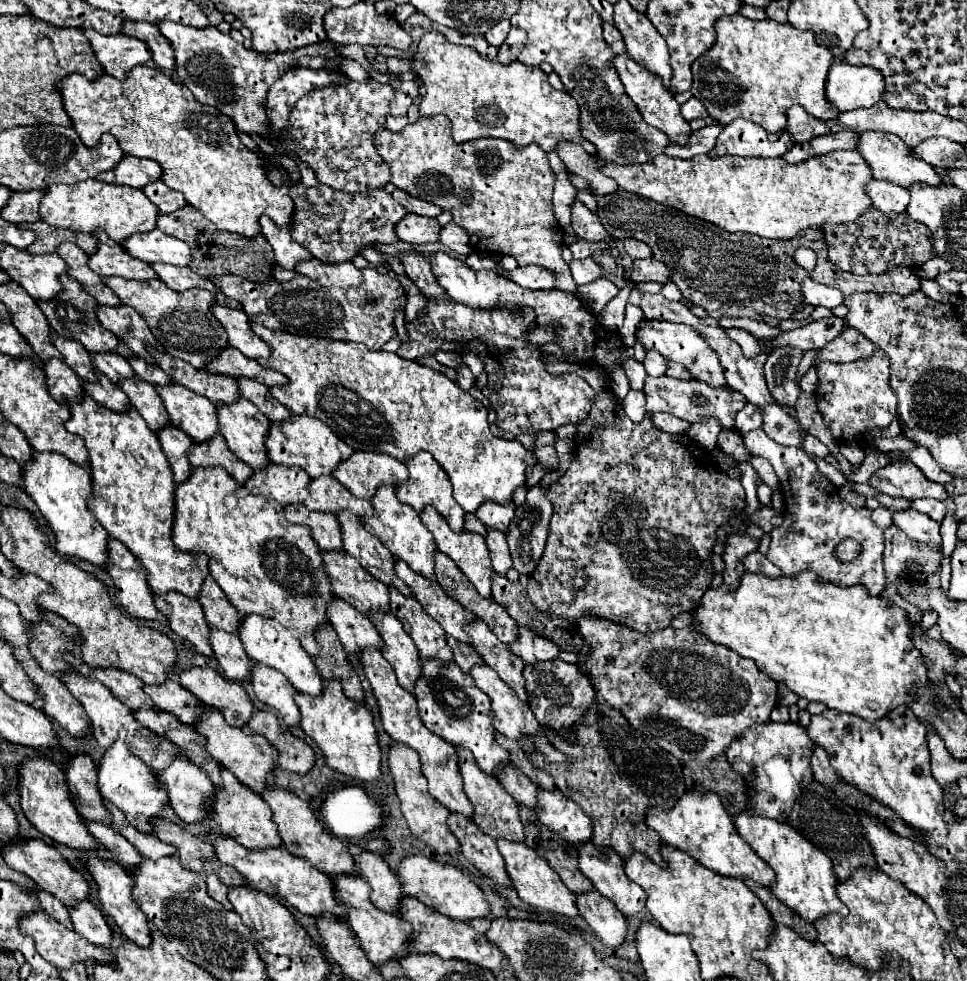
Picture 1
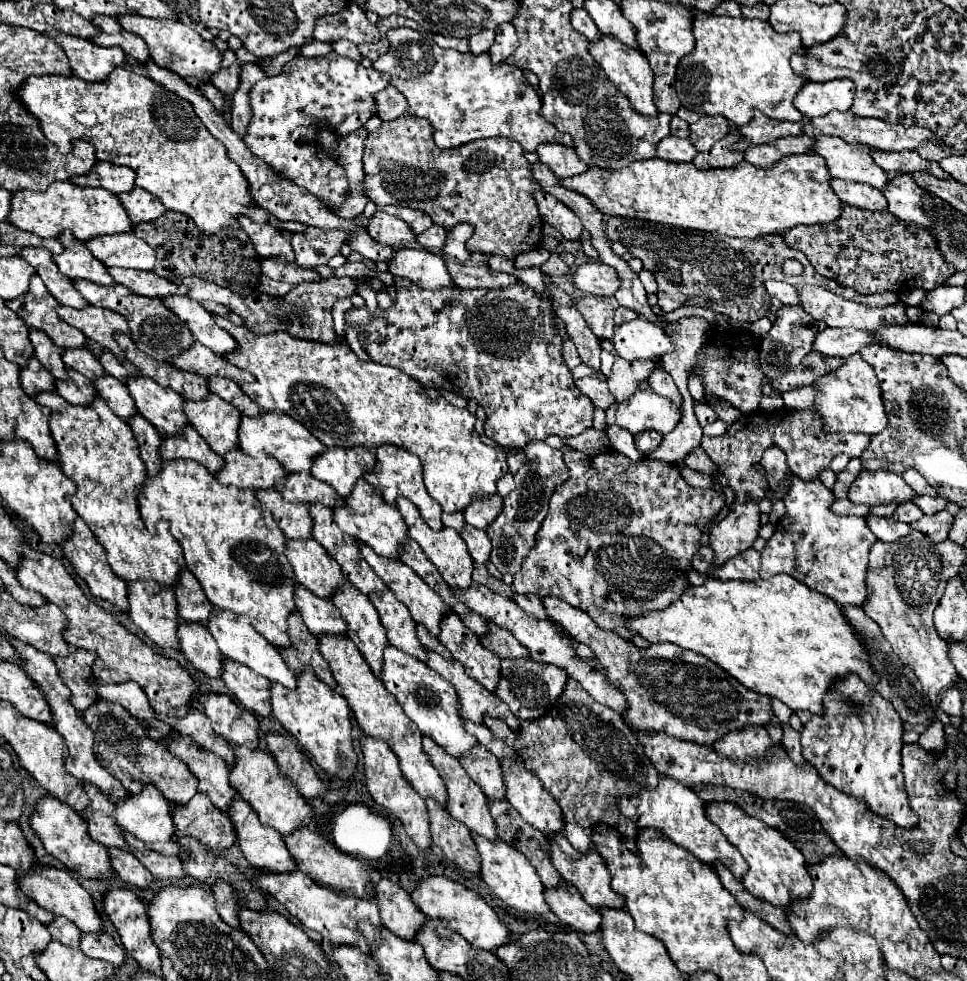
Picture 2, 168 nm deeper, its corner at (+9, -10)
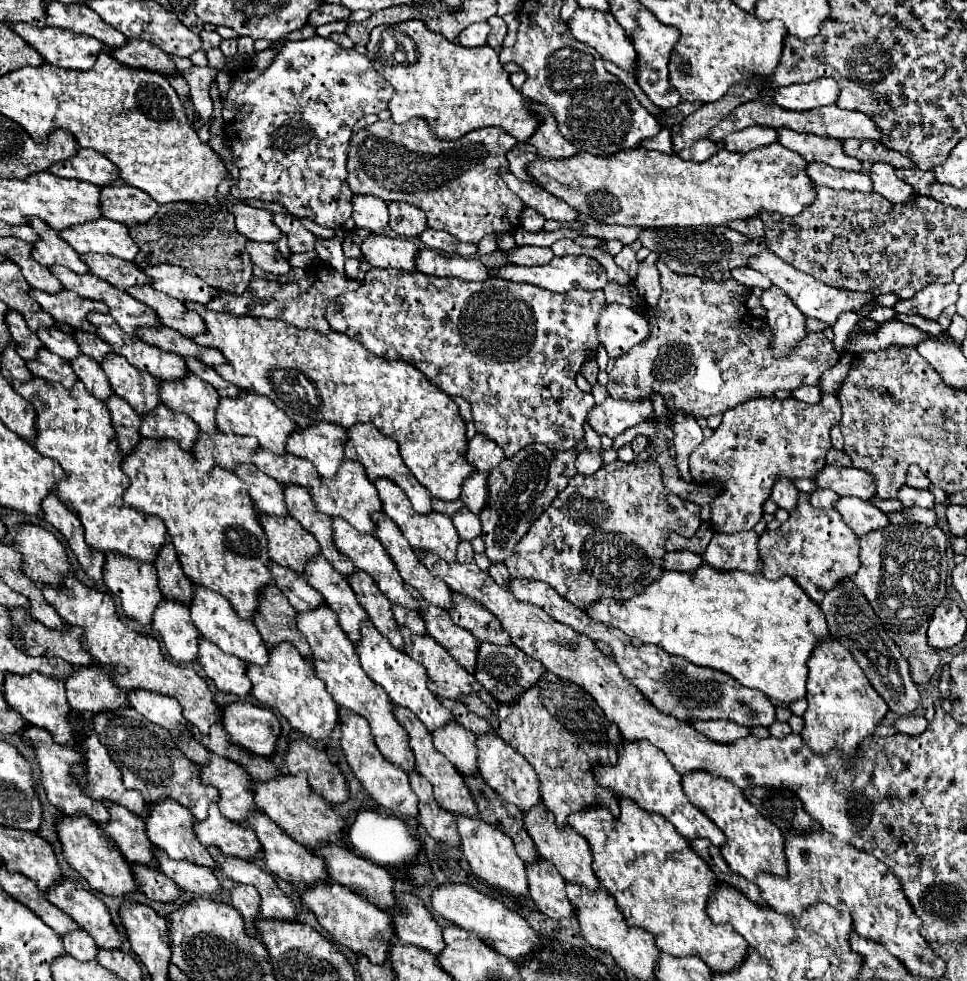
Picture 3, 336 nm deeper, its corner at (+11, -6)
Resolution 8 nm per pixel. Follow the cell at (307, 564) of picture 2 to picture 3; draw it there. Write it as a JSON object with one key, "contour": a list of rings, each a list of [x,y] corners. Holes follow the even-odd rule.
{"contour":[[[261,514],[261,526],[269,538],[271,560],[279,566],[295,570],[299,576],[305,574],[307,562],[321,554],[317,540],[291,516],[277,518]]]}

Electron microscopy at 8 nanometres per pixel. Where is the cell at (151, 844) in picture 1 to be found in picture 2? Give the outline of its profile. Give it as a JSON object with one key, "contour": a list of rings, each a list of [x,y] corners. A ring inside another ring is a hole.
{"contour":[[[125,834],[125,840],[129,844],[129,852],[143,864],[147,866],[147,870],[151,870],[153,876],[157,876],[157,880],[183,880],[187,874],[183,870],[181,858],[175,856],[163,856],[159,852],[147,850],[143,846],[143,842],[135,840],[131,834]]]}

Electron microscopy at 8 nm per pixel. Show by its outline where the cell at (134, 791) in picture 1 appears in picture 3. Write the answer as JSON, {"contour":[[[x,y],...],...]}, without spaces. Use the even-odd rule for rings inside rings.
{"contour":[[[161,798],[161,802],[151,802],[147,804],[145,808],[145,816],[143,816],[143,822],[145,822],[145,834],[147,838],[161,850],[167,850],[167,854],[175,860],[189,860],[193,864],[199,864],[199,866],[207,866],[211,868],[213,872],[217,872],[217,864],[215,860],[209,856],[207,848],[201,846],[201,842],[197,842],[197,836],[193,832],[193,816],[189,814],[187,808],[183,808],[181,804],[177,806],[177,802],[173,802],[171,798]]]}

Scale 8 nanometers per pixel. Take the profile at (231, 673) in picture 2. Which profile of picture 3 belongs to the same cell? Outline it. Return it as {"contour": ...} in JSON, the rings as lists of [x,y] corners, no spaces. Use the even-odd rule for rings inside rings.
{"contour":[[[201,638],[197,660],[221,692],[229,692],[241,698],[251,696],[253,684],[245,674],[247,664],[241,662],[241,658],[233,658],[221,648],[213,646],[213,642],[205,642],[205,638]]]}

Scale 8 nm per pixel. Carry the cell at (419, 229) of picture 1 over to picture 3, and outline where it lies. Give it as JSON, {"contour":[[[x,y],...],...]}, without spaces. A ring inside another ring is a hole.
{"contour":[[[353,196],[353,216],[357,228],[371,230],[375,234],[383,232],[389,226],[387,204],[381,198],[373,196]]]}

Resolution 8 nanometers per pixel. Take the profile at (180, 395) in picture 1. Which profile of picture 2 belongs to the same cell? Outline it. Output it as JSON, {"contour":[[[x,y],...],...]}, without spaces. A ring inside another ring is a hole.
{"contour":[[[143,374],[127,378],[125,384],[135,400],[137,412],[161,434],[177,434],[177,430],[187,424],[187,416],[183,414],[183,398],[175,390],[163,388]]]}

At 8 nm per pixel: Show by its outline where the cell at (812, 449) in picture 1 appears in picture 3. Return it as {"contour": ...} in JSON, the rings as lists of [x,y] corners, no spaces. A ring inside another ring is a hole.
{"contour":[[[909,466],[909,472],[907,472],[907,484],[911,486],[911,488],[929,488],[931,486],[931,482],[929,482],[929,478],[919,470],[919,466]]]}

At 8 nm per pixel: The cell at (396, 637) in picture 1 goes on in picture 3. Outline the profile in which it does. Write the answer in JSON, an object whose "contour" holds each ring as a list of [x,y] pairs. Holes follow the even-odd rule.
{"contour":[[[315,556],[307,566],[307,582],[319,590],[327,606],[339,616],[339,626],[347,632],[349,640],[355,644],[361,640],[361,622],[367,620],[363,606],[357,602],[347,578],[333,570],[323,556]]]}

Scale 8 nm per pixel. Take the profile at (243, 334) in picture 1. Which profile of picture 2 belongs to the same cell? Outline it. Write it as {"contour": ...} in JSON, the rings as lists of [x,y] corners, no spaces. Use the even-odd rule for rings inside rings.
{"contour":[[[177,294],[161,296],[159,300],[189,328],[195,340],[207,346],[209,350],[215,350],[217,354],[227,354],[235,350],[235,340],[213,322],[211,314],[203,306],[199,306],[199,302],[191,300],[189,296]]]}

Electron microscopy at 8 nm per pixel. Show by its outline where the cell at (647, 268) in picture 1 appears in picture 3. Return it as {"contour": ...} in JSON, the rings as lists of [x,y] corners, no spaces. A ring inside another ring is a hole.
{"contour":[[[565,256],[565,258],[553,258],[549,264],[545,266],[503,266],[499,270],[491,270],[491,274],[495,278],[505,278],[505,280],[513,280],[513,282],[529,282],[535,286],[541,286],[545,290],[553,290],[553,292],[569,292],[575,288],[581,290],[603,290],[603,286],[607,284],[607,272],[605,268],[589,256]]]}

